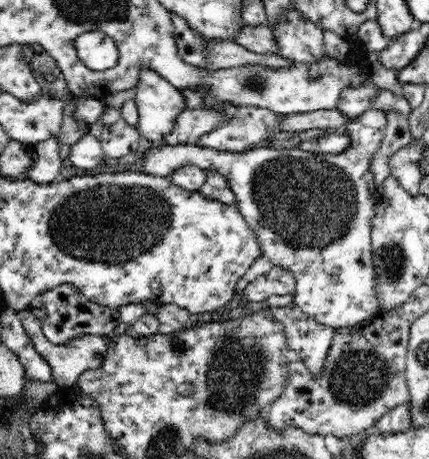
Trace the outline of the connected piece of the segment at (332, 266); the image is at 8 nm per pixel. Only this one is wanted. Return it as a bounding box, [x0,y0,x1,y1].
[137,108,387,330]

